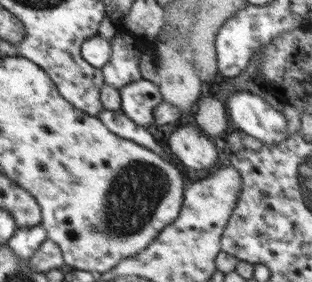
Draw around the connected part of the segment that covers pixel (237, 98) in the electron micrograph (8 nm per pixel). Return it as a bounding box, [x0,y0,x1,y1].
[226,90,287,143]

